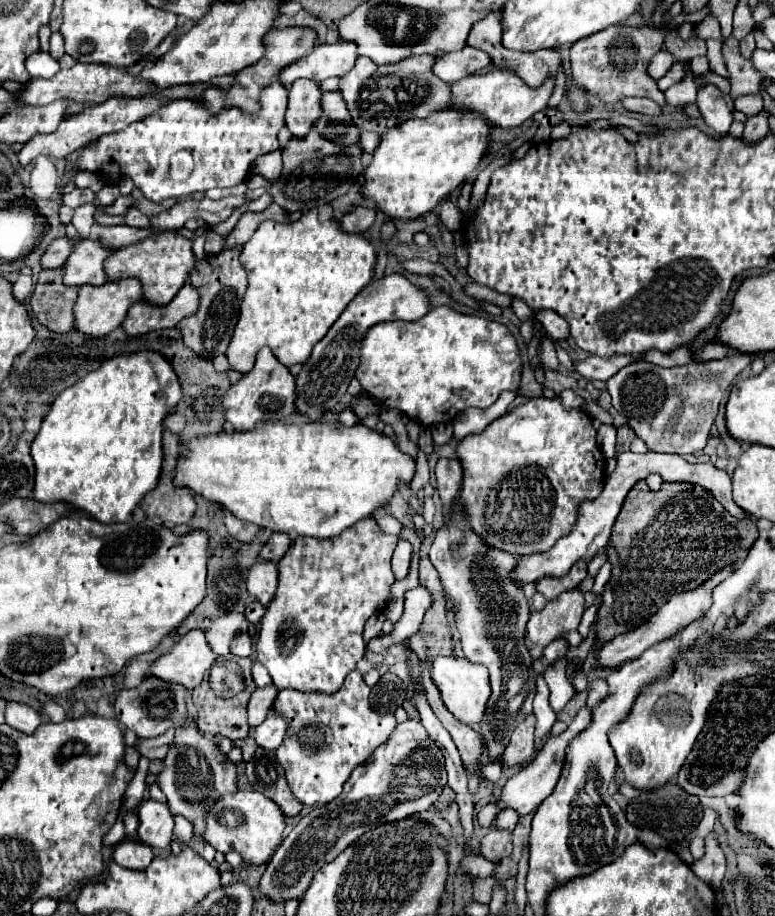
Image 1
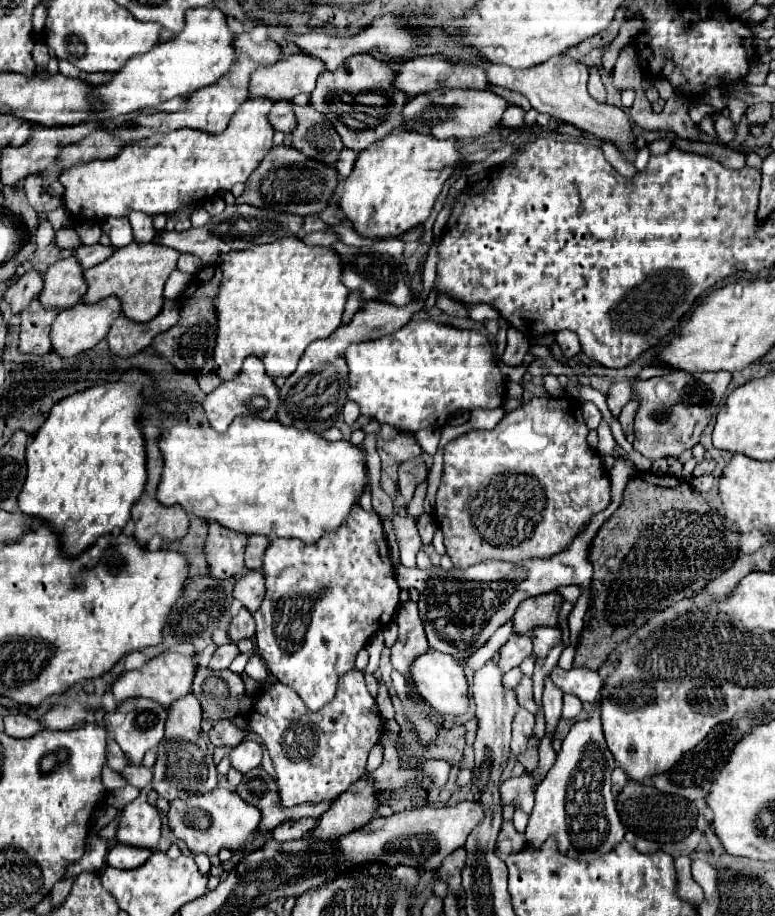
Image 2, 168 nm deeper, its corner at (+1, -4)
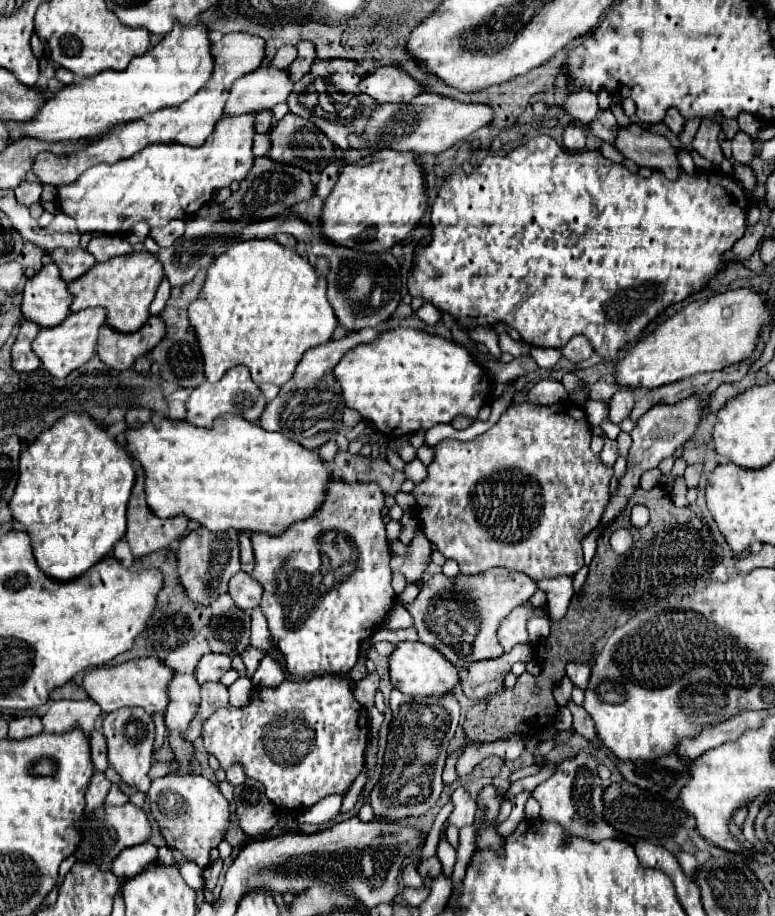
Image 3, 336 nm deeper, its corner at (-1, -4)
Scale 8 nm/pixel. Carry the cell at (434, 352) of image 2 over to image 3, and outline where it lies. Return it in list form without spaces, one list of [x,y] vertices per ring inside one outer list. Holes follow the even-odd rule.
[[[397,327],[383,331],[375,341],[353,347],[333,369],[335,379],[343,389],[345,405],[359,411],[385,437],[401,437],[419,429],[431,429],[439,423],[451,423],[457,415],[477,419],[479,409],[491,399],[493,379],[471,359],[469,351],[443,337],[425,331]]]

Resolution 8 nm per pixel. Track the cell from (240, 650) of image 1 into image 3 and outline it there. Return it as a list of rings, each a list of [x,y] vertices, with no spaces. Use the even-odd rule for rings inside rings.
[[[203,655],[199,665],[197,665],[197,671],[195,671],[195,677],[197,677],[197,683],[203,685],[203,683],[209,683],[209,681],[219,681],[221,675],[225,671],[229,671],[229,665],[231,665],[231,657],[229,655]]]

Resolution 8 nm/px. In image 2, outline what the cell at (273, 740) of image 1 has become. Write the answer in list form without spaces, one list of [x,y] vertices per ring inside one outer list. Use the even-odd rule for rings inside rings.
[[[243,741],[233,749],[233,753],[229,757],[231,757],[233,769],[237,769],[241,773],[247,773],[249,769],[261,765],[263,745],[257,743],[257,741]]]

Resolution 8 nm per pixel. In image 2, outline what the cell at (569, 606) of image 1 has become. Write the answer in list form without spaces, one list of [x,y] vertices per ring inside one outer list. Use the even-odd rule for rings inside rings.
[[[513,633],[509,637],[509,641],[501,647],[501,659],[499,659],[499,667],[503,673],[507,673],[513,667],[519,667],[529,655],[533,653],[533,641],[531,635],[517,635]]]

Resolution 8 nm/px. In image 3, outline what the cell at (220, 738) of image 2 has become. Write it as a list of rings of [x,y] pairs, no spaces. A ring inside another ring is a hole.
[[[321,675],[315,679],[287,679],[279,687],[257,687],[247,707],[227,705],[217,709],[203,723],[201,739],[209,755],[215,755],[223,769],[241,763],[249,779],[265,785],[265,795],[275,803],[279,813],[297,813],[327,795],[345,795],[365,765],[365,747],[369,735],[369,719],[353,697],[347,679]]]

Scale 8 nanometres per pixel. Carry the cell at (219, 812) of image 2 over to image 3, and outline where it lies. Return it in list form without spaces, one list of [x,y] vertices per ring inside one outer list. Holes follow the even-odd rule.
[[[165,775],[151,781],[147,791],[149,811],[159,825],[161,835],[169,847],[181,851],[187,861],[207,867],[209,851],[219,845],[229,823],[229,803],[219,793],[217,785],[207,781],[203,775]]]

